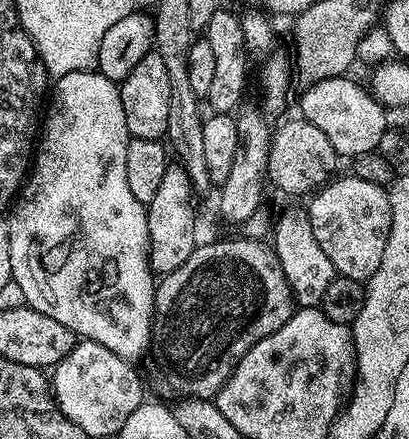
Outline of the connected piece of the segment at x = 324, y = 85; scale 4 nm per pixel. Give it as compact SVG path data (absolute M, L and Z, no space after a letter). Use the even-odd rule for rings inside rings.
M346 75L335 79L323 79L319 83L308 86L302 92L305 94L301 97L300 113L304 120L319 127L319 131L323 131L323 135L327 135L327 139L331 139L331 147L335 147L338 155L342 158L346 157L346 159L374 152L378 148L377 144L385 137L385 116L387 116L386 110L374 100L372 94L366 88L365 90L360 89L351 78L352 76Z

